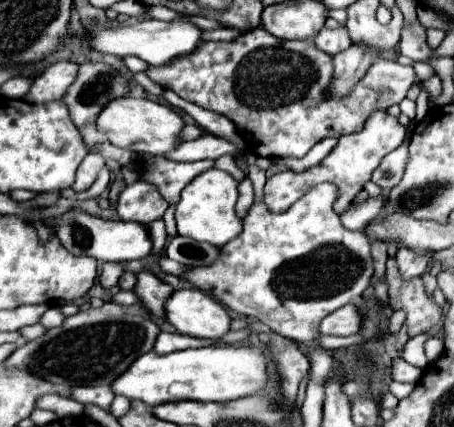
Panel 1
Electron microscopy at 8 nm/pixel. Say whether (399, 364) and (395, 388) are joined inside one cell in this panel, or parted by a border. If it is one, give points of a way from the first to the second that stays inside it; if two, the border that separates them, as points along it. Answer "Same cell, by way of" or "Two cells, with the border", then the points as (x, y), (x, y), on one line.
Two cells, with the border (393, 381), (409, 382), (412, 384), (416, 383)

